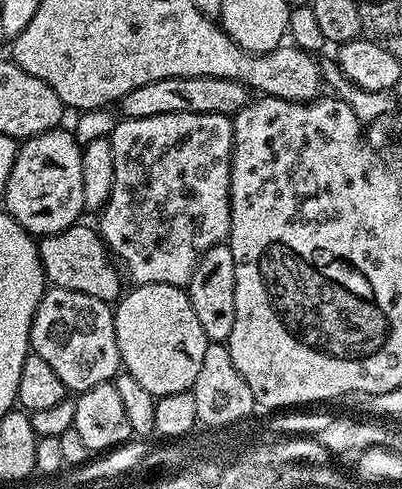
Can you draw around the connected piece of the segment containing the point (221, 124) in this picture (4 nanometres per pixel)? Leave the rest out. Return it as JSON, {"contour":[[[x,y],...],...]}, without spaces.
{"contour":[[[167,112],[163,116],[143,116],[142,118],[121,118],[113,131],[108,134],[111,144],[111,157],[115,159],[115,180],[110,198],[99,211],[101,219],[95,222],[96,229],[105,241],[110,255],[119,263],[126,279],[133,286],[143,284],[171,284],[188,287],[191,276],[199,260],[213,246],[222,245],[228,239],[231,228],[231,160],[233,159],[233,120],[227,114],[204,114],[203,112]]]}

